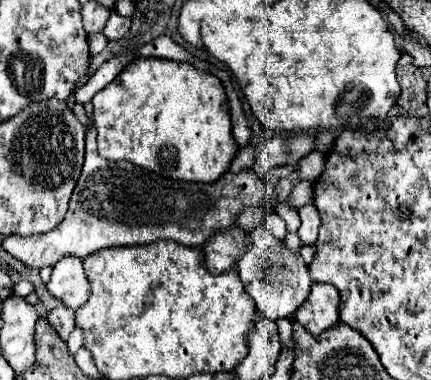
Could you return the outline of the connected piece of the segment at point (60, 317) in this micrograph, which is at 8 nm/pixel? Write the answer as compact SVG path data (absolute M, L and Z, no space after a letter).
M58 306L54 308L46 320L50 322L50 326L58 332L58 336L66 342L70 332L74 330L74 310L72 308L66 308L66 306Z

